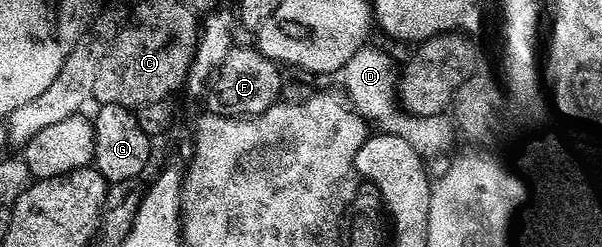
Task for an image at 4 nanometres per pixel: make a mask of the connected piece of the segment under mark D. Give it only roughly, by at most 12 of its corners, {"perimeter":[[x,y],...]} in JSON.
{"perimeter":[[363,45],[338,72],[349,102],[404,138],[433,178],[448,169],[447,114],[398,104],[398,65]]}

